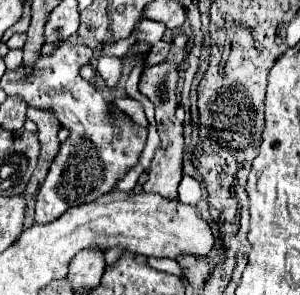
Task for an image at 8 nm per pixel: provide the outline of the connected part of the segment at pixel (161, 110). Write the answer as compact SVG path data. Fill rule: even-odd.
M168 62L156 64L142 72L140 76L140 92L150 98L156 106L156 128L160 136L160 146L154 154L154 160L148 170L148 180L144 184L144 192L154 192L166 198L178 196L178 184L182 180L182 154L184 154L184 136L182 124L176 118L176 80L178 80L178 66L168 66Z

